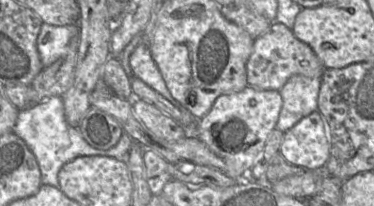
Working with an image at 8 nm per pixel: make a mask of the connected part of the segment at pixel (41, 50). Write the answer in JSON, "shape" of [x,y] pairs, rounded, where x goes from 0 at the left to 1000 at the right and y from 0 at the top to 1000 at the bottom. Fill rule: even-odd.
{"shape":[[[115,112],[99,184],[99,243],[118,330],[176,262],[179,233],[209,160],[209,121],[144,126]]]}

